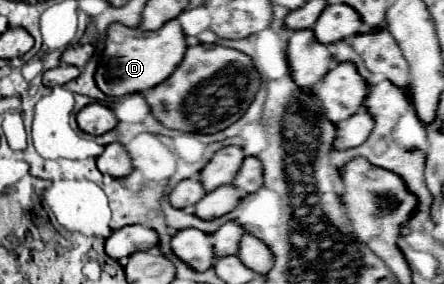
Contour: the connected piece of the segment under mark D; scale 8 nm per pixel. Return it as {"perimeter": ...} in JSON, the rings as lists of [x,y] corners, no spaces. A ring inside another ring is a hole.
{"perimeter":[[[177,19],[167,21],[157,31],[129,29],[121,23],[111,23],[105,37],[105,49],[95,71],[95,85],[109,97],[145,93],[147,89],[163,83],[175,71],[175,65],[179,65],[179,61],[183,59],[185,49],[187,41]]]}

